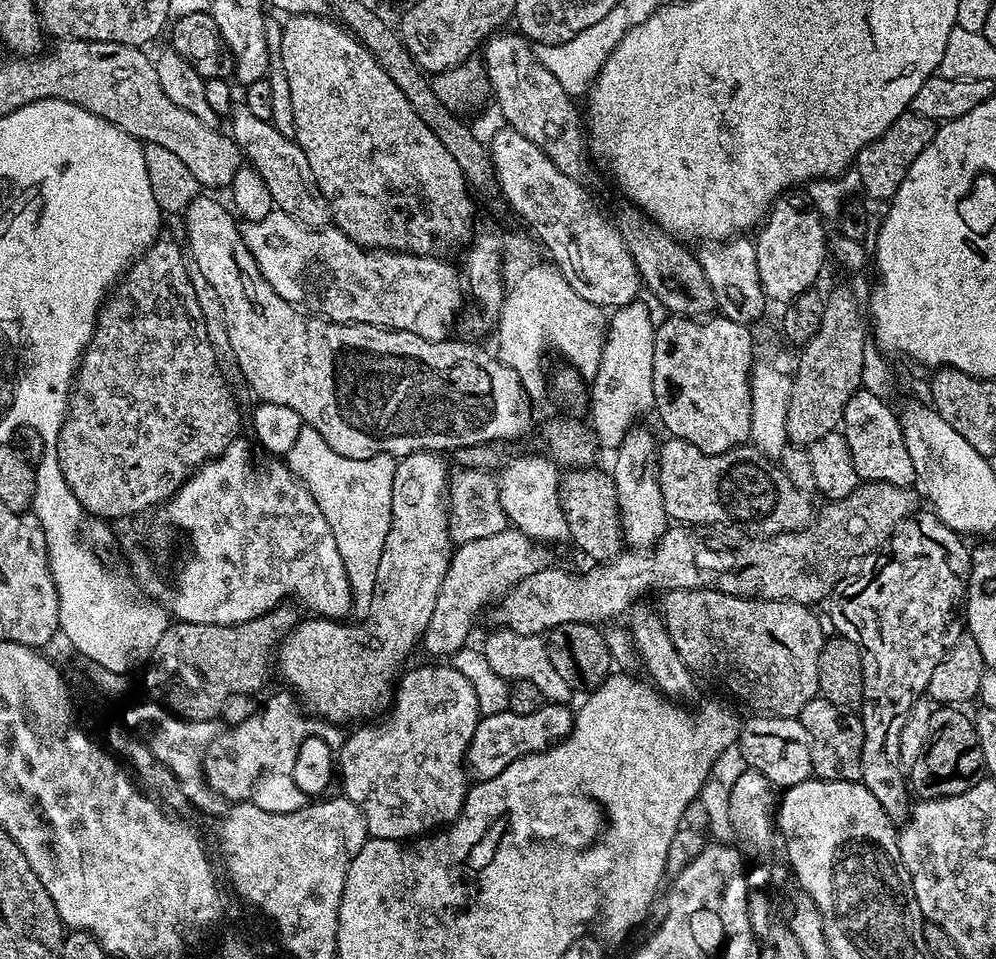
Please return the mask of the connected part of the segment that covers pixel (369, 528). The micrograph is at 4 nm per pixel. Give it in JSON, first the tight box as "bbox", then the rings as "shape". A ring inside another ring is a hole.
{"bbox":[286,426,397,614],"shape":[[[307,426],[301,427],[298,440],[294,442],[294,446],[290,446],[286,457],[288,469],[308,487],[308,493],[312,495],[314,502],[318,502],[318,510],[322,510],[326,522],[330,522],[330,534],[338,546],[338,554],[352,587],[352,603],[355,611],[360,611],[360,614],[367,613],[372,601],[374,582],[378,578],[378,562],[382,559],[382,546],[386,546],[386,530],[390,530],[396,462],[397,457],[390,454],[378,454],[365,460],[346,458],[330,450],[330,446],[326,446],[326,438],[322,438],[318,430]]]}

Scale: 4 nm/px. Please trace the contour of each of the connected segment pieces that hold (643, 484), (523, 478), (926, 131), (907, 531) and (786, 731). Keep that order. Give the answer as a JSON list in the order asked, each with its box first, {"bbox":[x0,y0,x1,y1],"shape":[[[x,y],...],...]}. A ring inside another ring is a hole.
[{"bbox":[610,426,670,546],"shape":[[[633,426],[615,449],[616,461],[610,467],[610,475],[618,494],[618,510],[620,511],[620,528],[624,532],[624,544],[628,546],[651,546],[657,544],[662,534],[670,526],[664,503],[662,490],[656,477],[656,461],[658,459],[658,440],[655,440],[646,429]]]},{"bbox":[498,454,569,546],"shape":[[[543,454],[509,459],[498,472],[500,501],[509,525],[545,546],[569,539],[566,514],[562,514],[560,501],[561,475],[561,469]]]},{"bbox":[854,110,937,201],"shape":[[[909,110],[892,123],[886,134],[867,144],[854,161],[854,171],[860,179],[863,195],[868,195],[872,200],[891,201],[896,187],[902,182],[902,178],[906,178],[914,158],[918,158],[918,154],[922,154],[922,150],[930,146],[937,127],[937,121],[927,120]]]},{"bbox":[826,511,972,822],"shape":[[[917,511],[892,531],[887,544],[875,553],[874,559],[865,559],[855,569],[857,572],[853,576],[851,573],[838,581],[836,589],[826,601],[828,616],[836,627],[833,628],[835,635],[854,642],[862,658],[864,701],[859,706],[858,715],[864,737],[860,780],[868,787],[870,794],[878,798],[882,810],[886,810],[894,822],[907,820],[910,811],[910,784],[900,762],[902,726],[918,694],[927,689],[930,674],[934,674],[934,666],[942,662],[950,646],[954,646],[962,634],[962,605],[966,600],[968,575],[972,569],[972,554],[969,545],[963,542],[957,533],[947,528],[931,511]]]},{"bbox":[738,714,812,788],"shape":[[[756,714],[753,720],[740,725],[738,749],[747,767],[766,779],[776,788],[785,788],[806,781],[812,776],[812,763],[808,735],[797,717],[765,716]]]}]

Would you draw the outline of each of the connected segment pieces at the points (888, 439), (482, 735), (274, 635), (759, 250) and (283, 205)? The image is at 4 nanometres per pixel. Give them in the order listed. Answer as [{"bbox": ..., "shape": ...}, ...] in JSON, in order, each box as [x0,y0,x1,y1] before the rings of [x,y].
[{"bbox":[842,390,917,488],"shape":[[[863,390],[856,392],[844,407],[842,431],[854,458],[854,470],[864,482],[886,482],[890,486],[912,488],[917,483],[910,450],[906,450],[904,435],[897,413],[892,413],[887,399],[875,397]]]},{"bbox":[464,702,574,782],"shape":[[[546,702],[541,708],[534,710],[534,714],[514,714],[506,711],[481,716],[464,755],[464,767],[469,777],[476,782],[489,780],[502,774],[502,770],[506,770],[510,762],[535,752],[544,752],[565,740],[570,734],[574,719],[573,709],[568,707],[567,703]]]},{"bbox":[144,602,298,720],"shape":[[[281,602],[277,604],[271,612],[262,614],[261,616],[254,618],[253,620],[238,622],[237,624],[199,624],[198,622],[186,622],[185,620],[172,622],[168,625],[168,629],[163,631],[162,638],[159,639],[157,648],[152,652],[152,655],[150,657],[150,663],[152,663],[152,665],[150,665],[149,668],[144,672],[144,684],[149,688],[150,691],[157,692],[157,694],[161,696],[161,698],[159,697],[159,699],[163,701],[163,703],[167,705],[167,707],[171,709],[171,711],[175,713],[175,715],[179,716],[180,719],[215,720],[221,715],[219,712],[227,706],[228,699],[230,699],[231,696],[248,696],[251,694],[251,692],[258,691],[259,688],[267,682],[268,671],[273,671],[274,668],[274,657],[276,655],[276,649],[280,641],[283,640],[284,637],[287,636],[288,633],[291,632],[298,623],[298,615],[296,616],[295,611],[297,612],[297,609],[293,607],[291,603]]]},{"bbox":[754,198,829,302],"shape":[[[781,198],[773,204],[754,236],[758,278],[769,301],[787,302],[809,291],[824,268],[824,258],[829,255],[825,221],[815,208],[803,208],[798,201],[788,199]]]},{"bbox":[230,102,330,228],"shape":[[[243,102],[233,103],[230,123],[232,139],[240,147],[243,159],[258,174],[262,174],[262,182],[266,182],[266,190],[270,190],[273,205],[308,228],[325,227],[330,220],[328,200],[322,190],[318,190],[316,179],[310,170],[310,162],[306,162],[306,154],[302,154],[295,139],[283,136],[272,125],[271,120],[254,118],[254,114],[250,114],[250,106]]]}]

